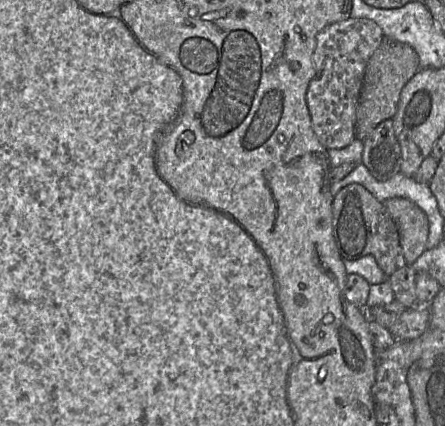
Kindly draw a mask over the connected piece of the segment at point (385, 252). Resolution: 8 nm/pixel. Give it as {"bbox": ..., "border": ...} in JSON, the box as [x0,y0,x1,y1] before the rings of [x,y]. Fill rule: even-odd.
{"bbox":[333,183,407,277],"border":[[[351,183],[343,187],[334,197],[333,236],[343,260],[357,260],[372,255],[387,277],[407,265],[396,223],[385,205],[361,184]]]}

